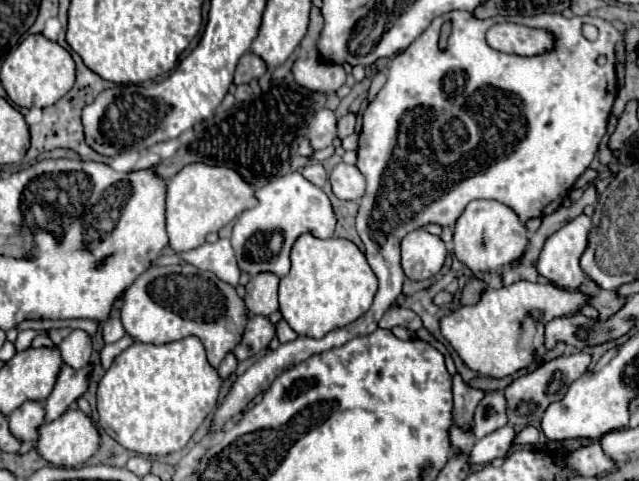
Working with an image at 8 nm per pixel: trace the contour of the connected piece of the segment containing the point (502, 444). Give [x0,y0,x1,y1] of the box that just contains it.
[468,425,514,465]

